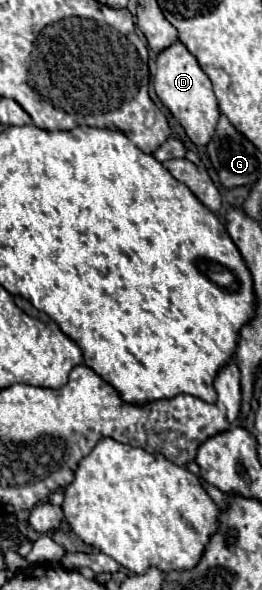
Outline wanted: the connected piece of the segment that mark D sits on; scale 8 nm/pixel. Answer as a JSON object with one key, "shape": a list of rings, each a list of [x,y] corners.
{"shape":[[[175,41],[173,45],[169,45],[169,49],[163,49],[161,53],[157,53],[157,73],[153,83],[155,83],[157,97],[173,113],[173,117],[183,125],[189,139],[195,145],[207,145],[219,119],[217,99],[213,95],[209,77],[205,75],[197,59],[189,53],[189,49],[181,41]]]}

